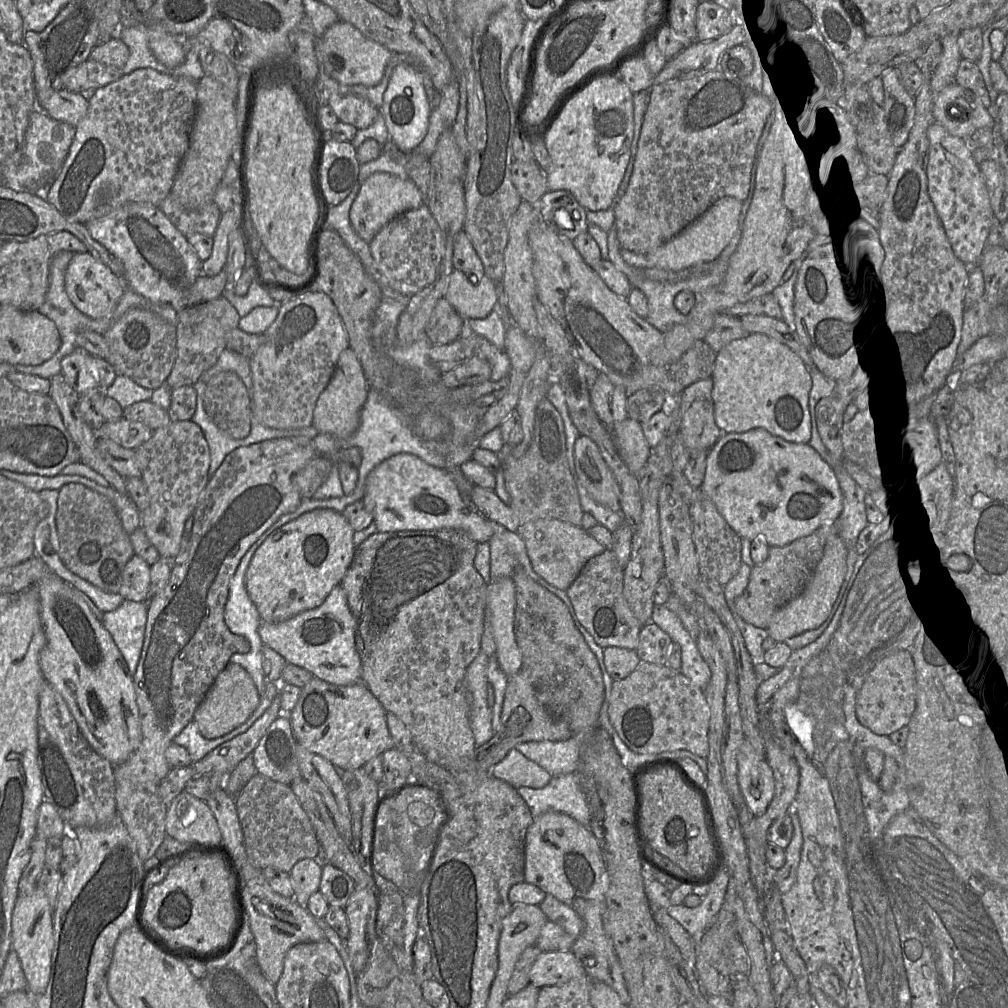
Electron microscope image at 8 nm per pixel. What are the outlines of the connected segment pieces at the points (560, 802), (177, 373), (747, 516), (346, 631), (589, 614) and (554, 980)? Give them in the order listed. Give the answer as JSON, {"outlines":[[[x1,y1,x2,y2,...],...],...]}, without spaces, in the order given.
{"outlines":[[[578,772,552,776,543,788,520,787,517,788,517,792,528,806,533,818,548,811,555,811,589,827,591,809,580,787]],[[222,296,177,312,177,358,166,379,168,387,173,390,193,386,226,349,227,334,238,327,240,318,235,307]],[[755,427,743,432,724,432,715,444,708,450,706,456,706,468,701,490,714,503,718,512,723,516,730,527,742,538,753,540,762,536,770,546,782,546,798,538,804,537,815,531,826,522,835,521,843,508,843,493,839,485,836,473,829,462,809,442,789,440,770,433,763,427]],[[340,584,331,590,319,607,279,623,261,621,258,632,263,645,279,653,287,663,310,671,314,677,336,686,361,682,362,665,356,648,356,621]],[[605,549,591,557,567,589,568,597,581,625,601,647,636,649,642,623,636,618,623,595,624,568,615,554]],[[571,950,542,952,530,969,529,984,542,988,585,975,582,965]]]}

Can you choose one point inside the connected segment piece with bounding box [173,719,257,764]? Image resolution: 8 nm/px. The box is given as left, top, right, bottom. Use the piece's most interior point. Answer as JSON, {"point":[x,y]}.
{"point":[190,737]}

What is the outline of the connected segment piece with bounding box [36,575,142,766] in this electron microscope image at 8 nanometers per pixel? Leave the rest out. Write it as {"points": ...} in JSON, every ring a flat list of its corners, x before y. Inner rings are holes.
{"points":[[58,575,42,578,36,586,40,594,40,616,46,635,46,644,39,657,44,678,62,695,92,749,113,766,118,766,130,758,142,741,139,708,127,664,110,633,76,595,75,587]]}

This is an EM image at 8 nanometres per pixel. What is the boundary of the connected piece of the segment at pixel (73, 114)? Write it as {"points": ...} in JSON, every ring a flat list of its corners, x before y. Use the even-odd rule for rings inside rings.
{"points":[[62,89,54,92,46,101,39,102,38,105,39,109,52,118,76,127,86,115,89,103,79,92]]}

